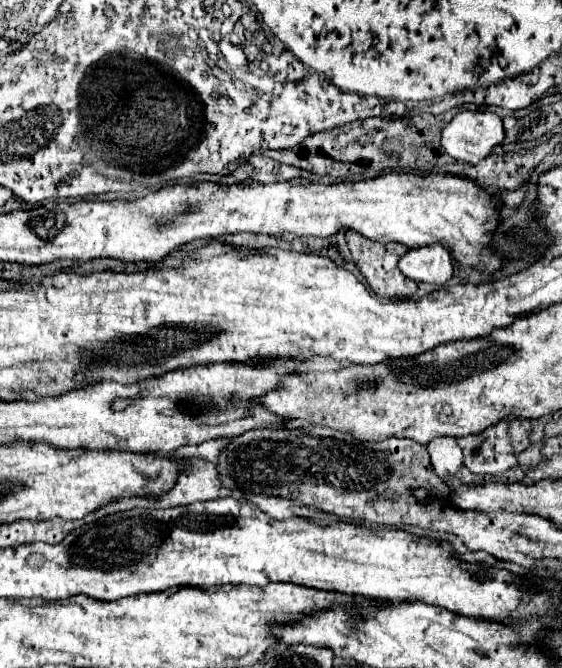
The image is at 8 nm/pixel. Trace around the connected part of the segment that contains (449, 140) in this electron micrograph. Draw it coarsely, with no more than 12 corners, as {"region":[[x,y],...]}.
{"region":[[461,110],[441,148],[477,164],[505,138],[495,112]]}

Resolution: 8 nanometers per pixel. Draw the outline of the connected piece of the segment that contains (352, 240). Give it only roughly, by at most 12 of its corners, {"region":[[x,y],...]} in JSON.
{"region":[[347,232],[359,272],[381,298],[409,298],[419,288],[403,276],[403,244]]}

